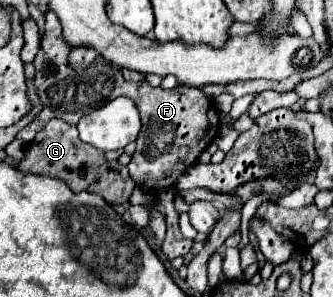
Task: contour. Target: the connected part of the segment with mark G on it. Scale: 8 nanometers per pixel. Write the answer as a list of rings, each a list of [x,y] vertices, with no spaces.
[[[52,118],[36,134],[36,138],[26,148],[24,158],[16,164],[16,170],[20,170],[22,174],[40,174],[40,176],[58,178],[74,192],[86,190],[86,192],[100,194],[110,206],[126,204],[132,196],[132,190],[136,188],[126,166],[118,162],[108,162],[98,148],[90,144],[82,144],[76,126],[68,124],[62,118]]]

